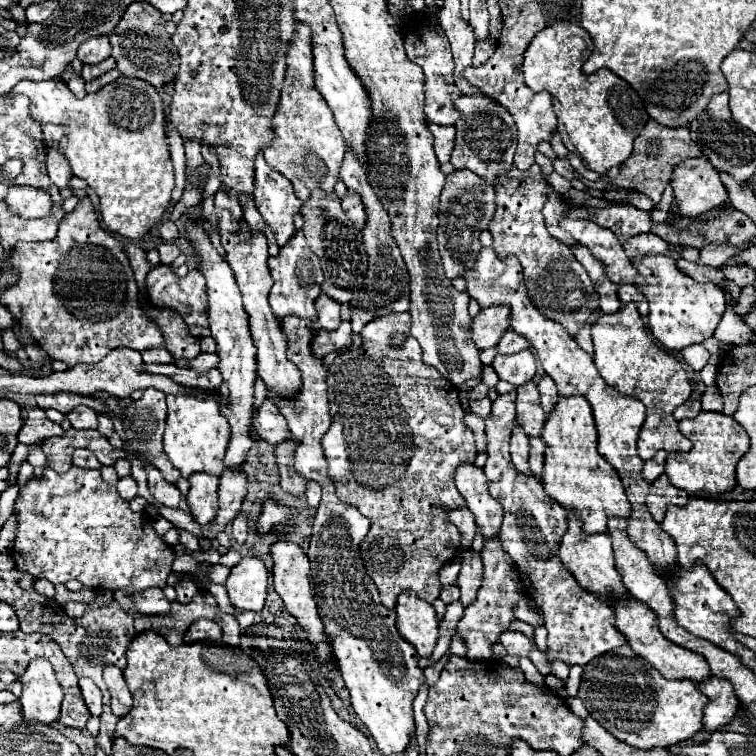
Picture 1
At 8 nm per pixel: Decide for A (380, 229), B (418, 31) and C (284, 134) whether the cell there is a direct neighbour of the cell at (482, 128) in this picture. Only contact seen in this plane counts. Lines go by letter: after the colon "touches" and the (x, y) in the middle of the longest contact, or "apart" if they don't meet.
A: apart
B: touches (456, 110)
C: apart

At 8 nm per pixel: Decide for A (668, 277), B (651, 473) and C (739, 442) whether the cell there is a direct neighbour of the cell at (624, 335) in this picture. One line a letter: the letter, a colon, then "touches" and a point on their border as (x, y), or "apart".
A: touches (655, 338)
B: touches (656, 454)
C: touches (683, 436)

